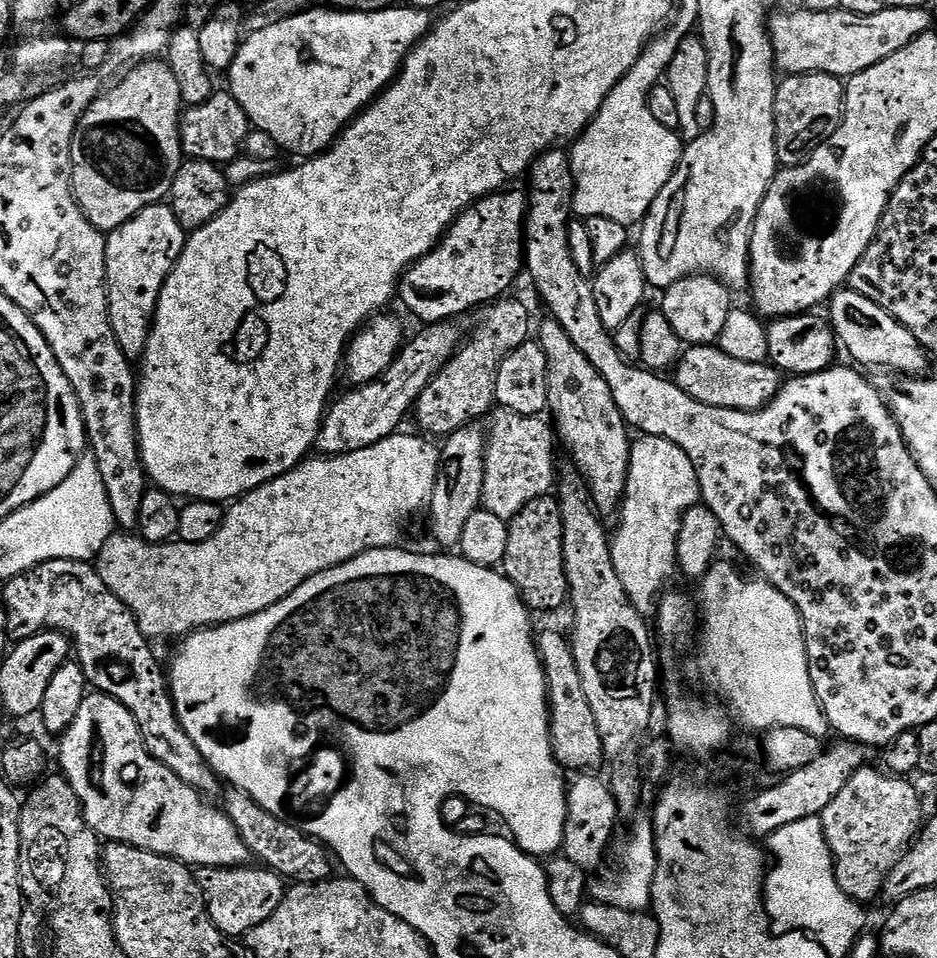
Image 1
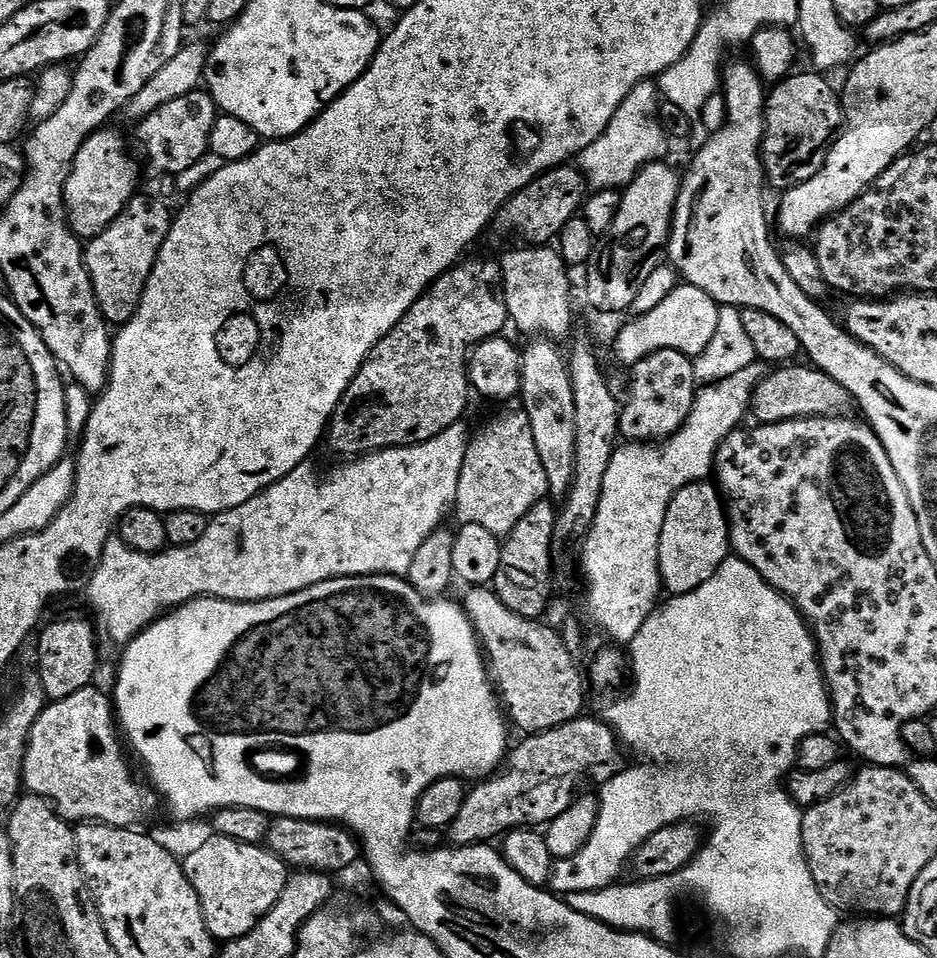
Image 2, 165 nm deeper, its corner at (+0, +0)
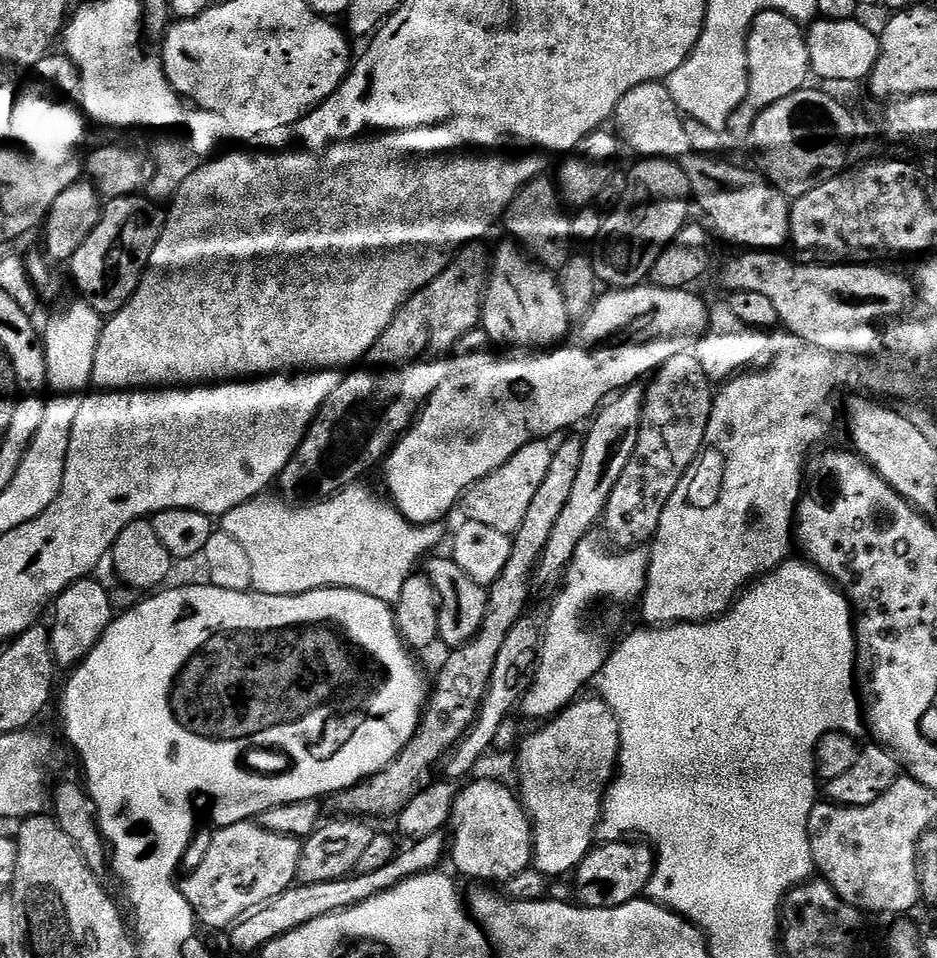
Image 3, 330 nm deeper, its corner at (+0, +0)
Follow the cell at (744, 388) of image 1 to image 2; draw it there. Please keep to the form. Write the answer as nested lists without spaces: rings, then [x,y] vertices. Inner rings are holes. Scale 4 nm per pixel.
[[[780,366],[777,372],[769,371],[756,387],[750,405],[751,415],[762,424],[777,424],[787,420],[805,420],[808,416],[842,416],[854,404],[851,393],[834,378],[811,366]]]

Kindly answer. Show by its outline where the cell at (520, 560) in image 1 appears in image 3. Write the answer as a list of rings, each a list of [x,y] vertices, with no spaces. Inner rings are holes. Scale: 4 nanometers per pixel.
[[[580,438],[564,440],[553,447],[550,470],[547,471],[542,486],[535,492],[531,505],[527,507],[522,526],[519,526],[516,534],[511,537],[506,559],[498,575],[487,589],[488,605],[478,634],[463,648],[454,648],[447,653],[448,657],[445,658],[436,680],[434,676],[434,687],[431,689],[424,714],[420,717],[420,728],[404,747],[400,757],[377,776],[371,776],[361,784],[336,793],[334,803],[341,817],[399,817],[400,812],[410,806],[415,796],[434,783],[432,767],[435,764],[437,767],[453,746],[467,732],[472,731],[472,724],[480,713],[486,690],[490,686],[490,674],[494,674],[498,650],[502,650],[506,634],[510,634],[510,630],[514,630],[516,623],[529,611],[528,599],[532,596],[532,580],[534,584],[540,559],[546,550],[546,542],[550,542],[550,533],[553,532],[566,501],[574,491],[574,481],[578,479],[578,469],[582,466],[583,449],[584,442]]]

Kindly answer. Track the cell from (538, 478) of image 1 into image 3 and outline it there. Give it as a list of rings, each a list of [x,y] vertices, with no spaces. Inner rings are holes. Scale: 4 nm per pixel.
[[[533,440],[512,455],[498,471],[491,472],[486,479],[468,488],[460,504],[461,509],[464,508],[464,518],[467,521],[481,522],[498,533],[515,535],[526,518],[527,507],[531,505],[535,492],[542,486],[543,479],[550,470],[552,449],[547,441]]]

